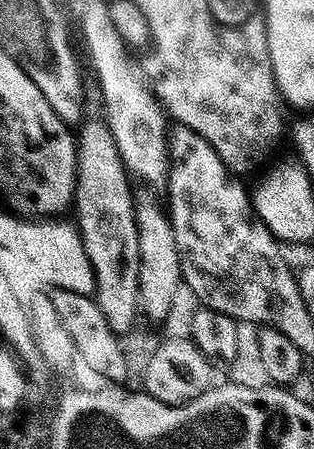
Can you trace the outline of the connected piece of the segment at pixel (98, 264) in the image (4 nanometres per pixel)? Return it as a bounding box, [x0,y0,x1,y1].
[72,118,140,337]

